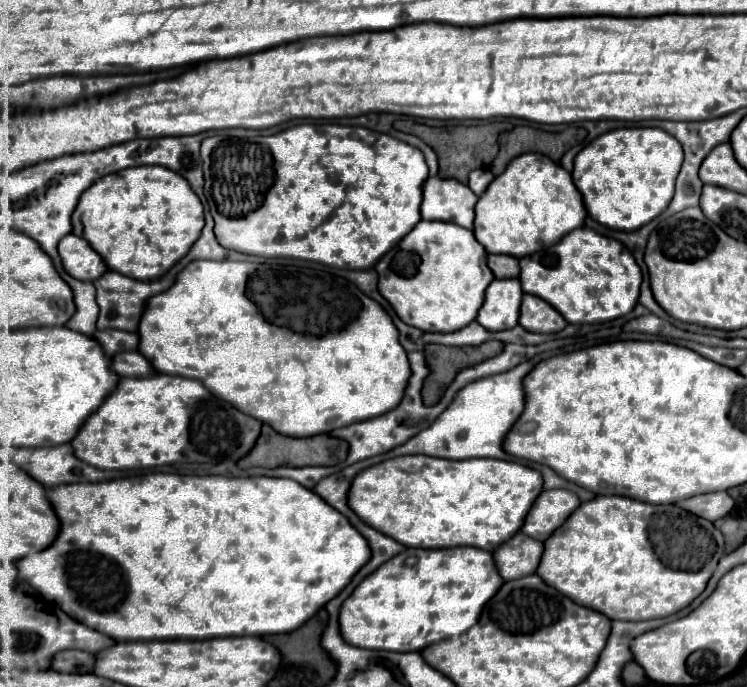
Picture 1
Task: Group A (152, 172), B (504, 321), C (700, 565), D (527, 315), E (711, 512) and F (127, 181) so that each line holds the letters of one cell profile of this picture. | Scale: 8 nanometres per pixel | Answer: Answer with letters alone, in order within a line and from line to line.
A F
B
C
D
E

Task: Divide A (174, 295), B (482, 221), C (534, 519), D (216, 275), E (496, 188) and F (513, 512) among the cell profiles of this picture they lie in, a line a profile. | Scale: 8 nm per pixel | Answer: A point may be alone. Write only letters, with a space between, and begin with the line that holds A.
A D
B E
C
F

